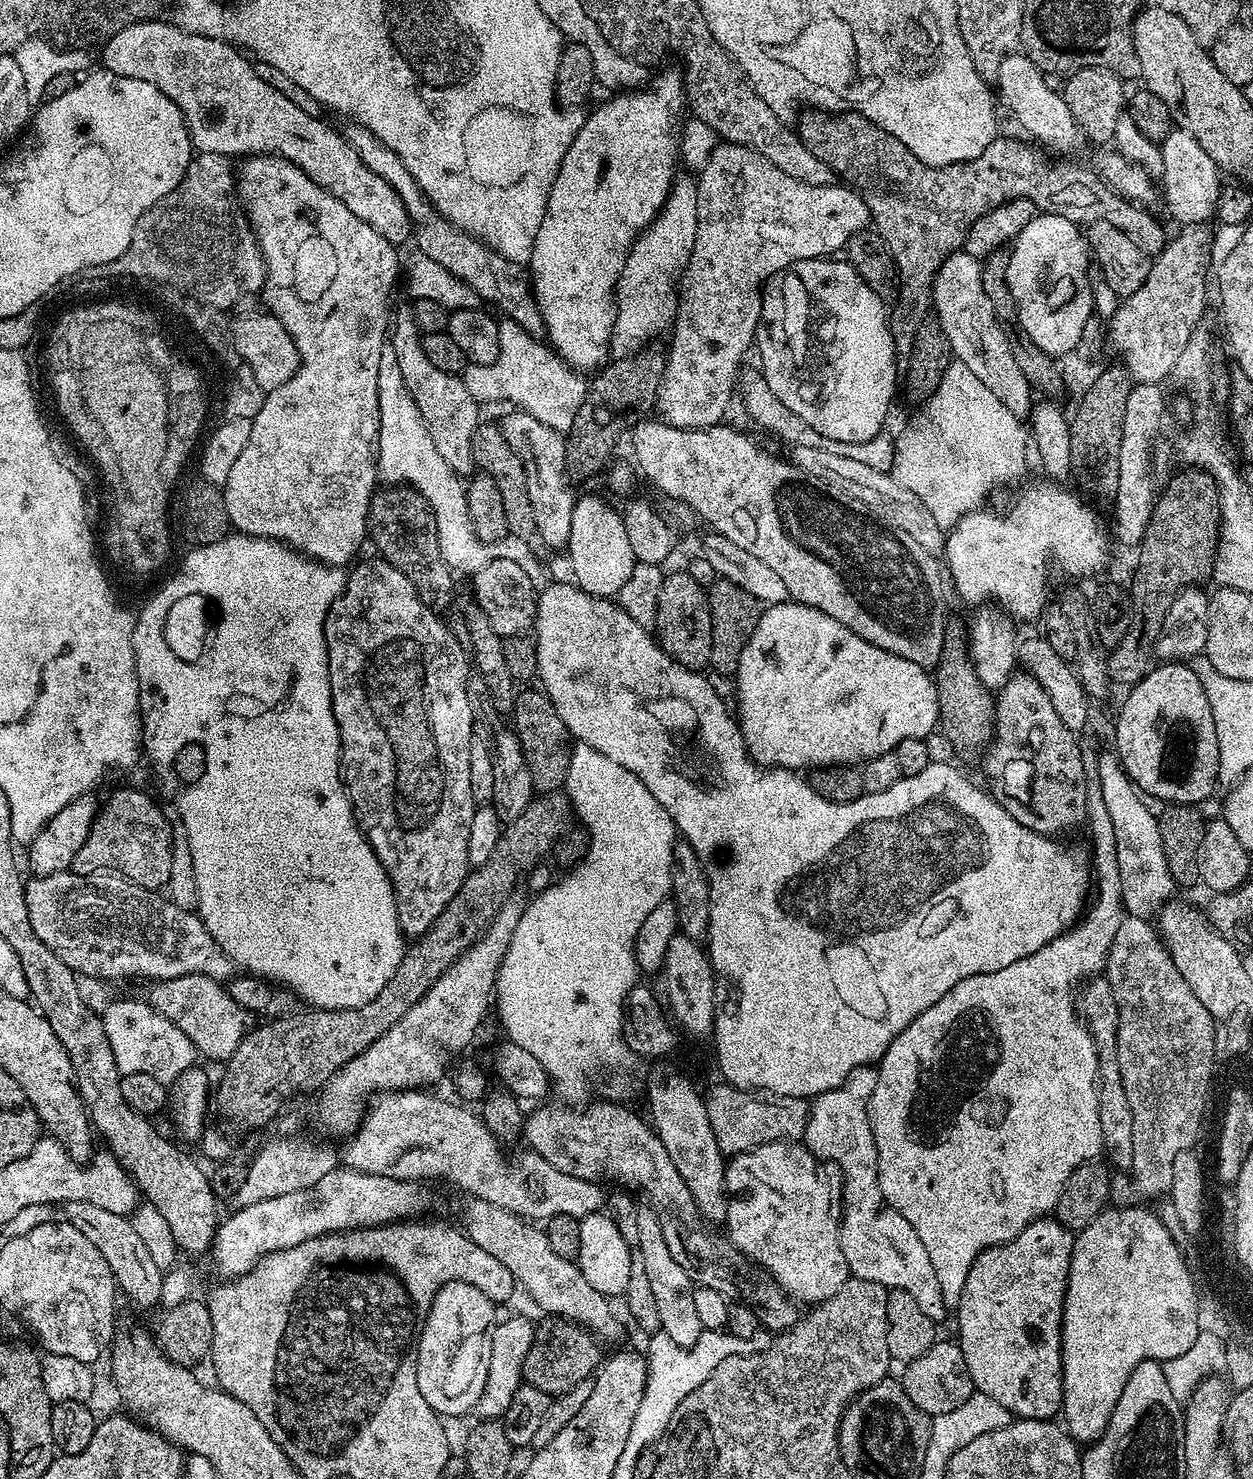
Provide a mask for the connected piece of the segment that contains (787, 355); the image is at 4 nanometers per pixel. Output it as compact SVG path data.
M847 259L799 260L774 273L762 289L762 314L754 341L755 351L760 351L758 368L767 391L837 445L864 444L874 439L888 416L892 395L898 392L896 351L888 314L885 301L866 286Z

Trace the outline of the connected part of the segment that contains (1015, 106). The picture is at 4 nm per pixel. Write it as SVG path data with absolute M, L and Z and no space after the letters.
M1013 54L1004 59L995 79L1000 84L999 99L1000 96L1004 99L1005 106L1016 115L1017 122L1046 147L1064 152L1075 146L1078 127L1063 95L1057 89L1055 92L1048 85L1048 80L1049 77L1041 72L1040 67L1023 54Z

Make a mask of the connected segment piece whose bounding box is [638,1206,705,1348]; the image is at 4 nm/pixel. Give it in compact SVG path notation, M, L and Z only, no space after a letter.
M638 1207L638 1248L642 1250L642 1263L646 1266L646 1278L650 1278L650 1290L654 1293L654 1302L658 1306L658 1318L663 1332L670 1334L674 1342L682 1347L692 1348L698 1342L701 1332L705 1331L702 1322L698 1322L698 1313L694 1306L694 1294L696 1288L692 1279L688 1277L688 1272L678 1266L678 1261L674 1259L674 1254L670 1254L666 1247L666 1238L662 1238L662 1226L658 1226L658 1218L651 1207Z

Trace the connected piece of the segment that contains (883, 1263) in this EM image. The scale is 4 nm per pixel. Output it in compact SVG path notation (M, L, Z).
M875 1067L855 1068L843 1084L815 1097L808 1109L802 1143L821 1161L835 1165L842 1177L840 1245L849 1273L857 1280L878 1282L889 1290L903 1290L922 1306L926 1318L940 1322L947 1312L949 1315L950 1308L944 1302L942 1286L938 1286L930 1254L922 1246L922 1238L914 1234L914 1226L884 1201L878 1186L878 1150L868 1117L868 1099L877 1082Z

